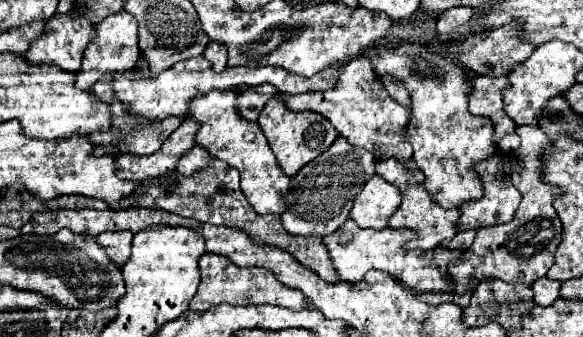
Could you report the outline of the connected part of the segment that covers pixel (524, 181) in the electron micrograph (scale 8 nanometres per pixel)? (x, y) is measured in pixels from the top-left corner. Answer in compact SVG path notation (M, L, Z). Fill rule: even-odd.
M519 126L519 148L509 154L511 158L511 182L521 192L523 200L511 222L477 230L473 244L463 252L461 262L451 262L447 272L455 280L455 294L465 294L471 282L481 282L487 278L499 278L509 284L533 284L543 278L555 262L555 250L561 242L563 226L553 208L553 200L559 190L541 182L541 152L549 146L545 132L539 126Z

